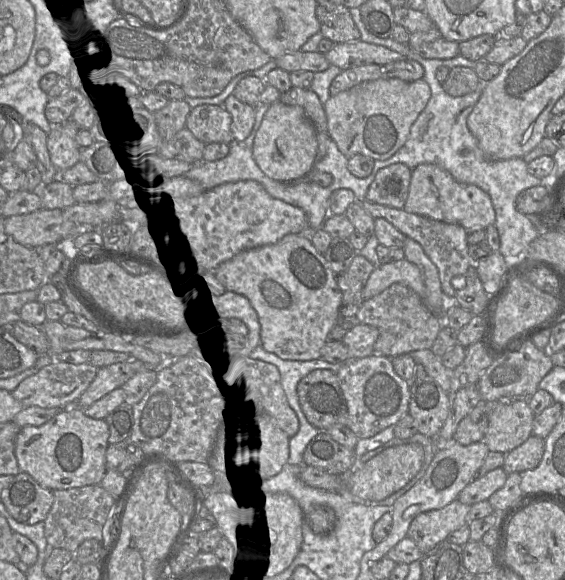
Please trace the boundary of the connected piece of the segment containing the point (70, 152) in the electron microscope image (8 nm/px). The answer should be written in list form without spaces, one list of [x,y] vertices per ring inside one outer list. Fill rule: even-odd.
[[[52,123],[47,146],[52,164],[60,171],[65,171],[80,161],[80,146],[73,128]]]

